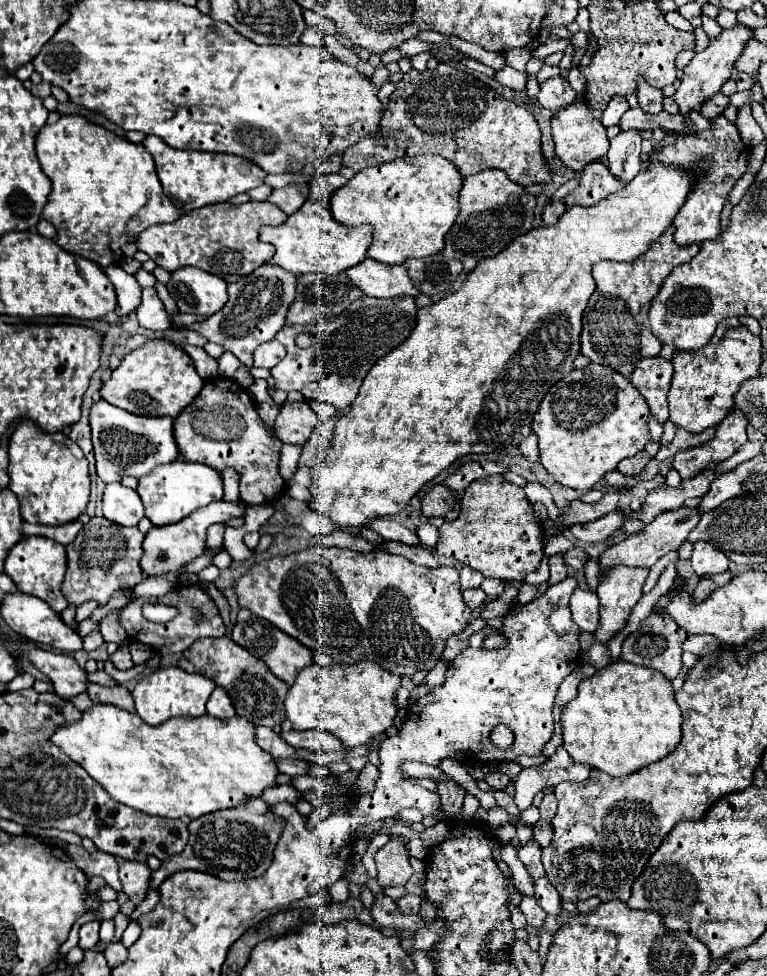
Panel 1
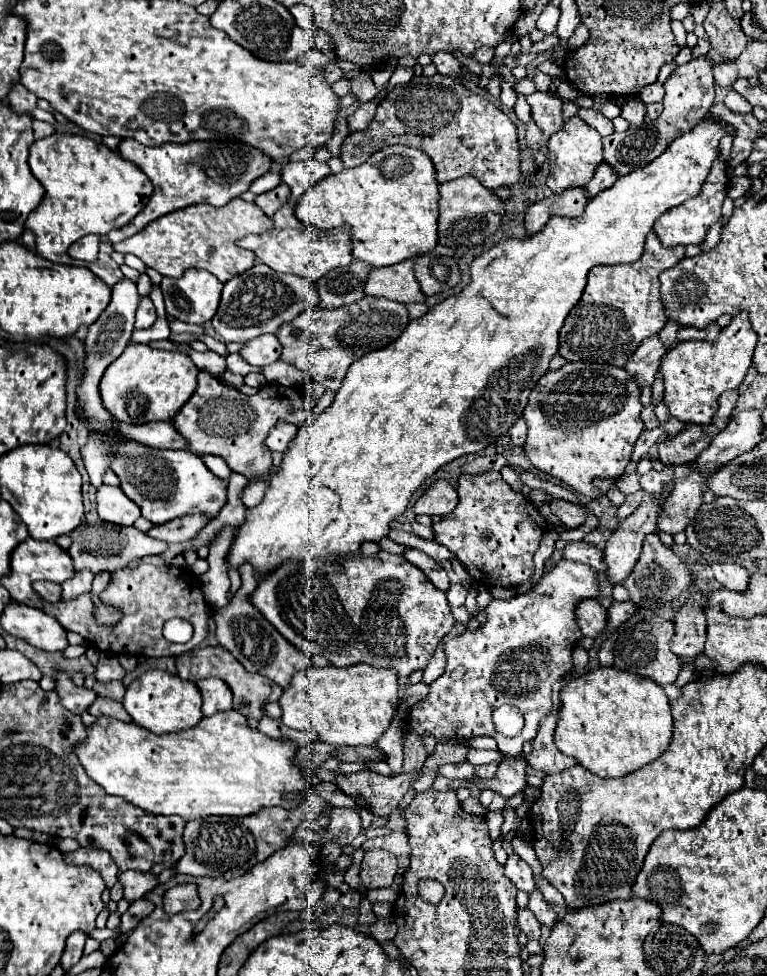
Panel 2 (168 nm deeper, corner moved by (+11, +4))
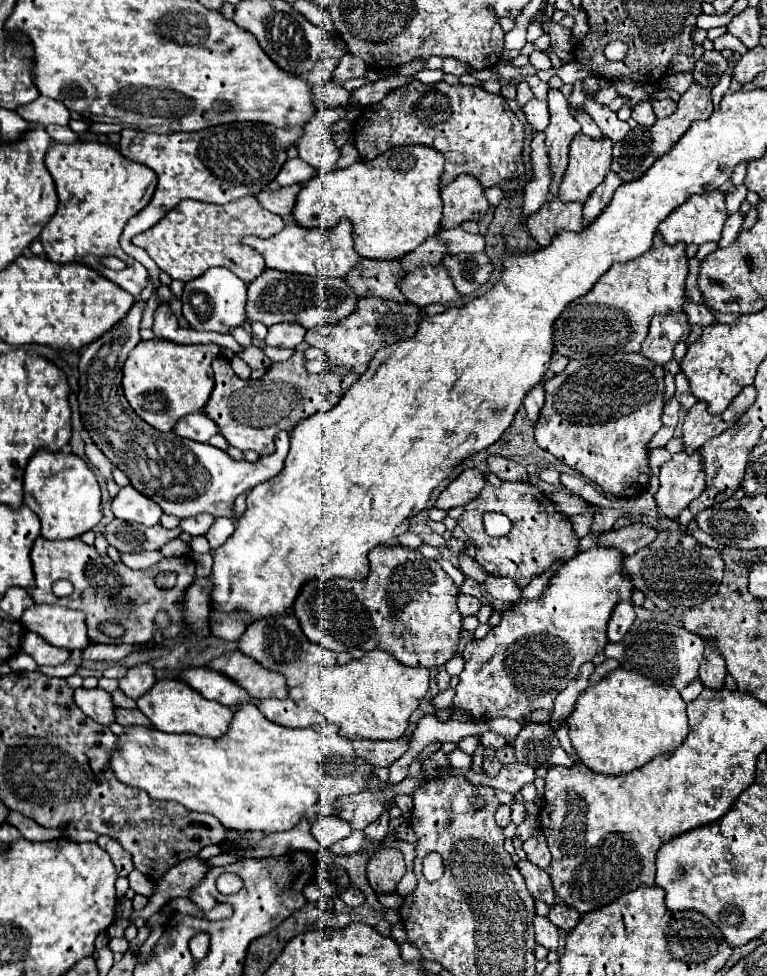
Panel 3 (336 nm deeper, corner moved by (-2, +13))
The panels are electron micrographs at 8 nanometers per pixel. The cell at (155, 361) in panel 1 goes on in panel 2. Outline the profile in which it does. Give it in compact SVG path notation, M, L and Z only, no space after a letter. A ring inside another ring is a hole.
M130 343L124 353L104 371L100 381L100 397L104 407L122 423L140 425L148 421L168 421L194 393L196 375L198 367L184 353Z

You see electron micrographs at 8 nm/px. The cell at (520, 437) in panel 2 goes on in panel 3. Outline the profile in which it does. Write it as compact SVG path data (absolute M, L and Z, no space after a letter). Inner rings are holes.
M539 382L537 386L533 386L533 388L527 392L527 396L525 396L525 400L523 400L529 420L533 420L533 422L537 420L537 416L539 416L539 410L541 410L541 406L543 406L543 400L545 400L543 382Z

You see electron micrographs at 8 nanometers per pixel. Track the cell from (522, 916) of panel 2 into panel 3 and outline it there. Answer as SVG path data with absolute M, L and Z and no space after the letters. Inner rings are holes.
M535 916L535 922L533 924L535 924L535 940L537 940L537 944L541 944L547 950L557 950L559 936L557 936L555 924L551 924L543 916Z

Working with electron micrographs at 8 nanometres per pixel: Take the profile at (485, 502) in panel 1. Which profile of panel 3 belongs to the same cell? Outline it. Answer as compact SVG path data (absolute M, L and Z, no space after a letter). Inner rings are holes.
M487 482L481 494L465 506L465 512L457 524L463 528L467 538L477 544L475 560L481 564L481 568L493 576L507 576L521 588L525 588L533 578L551 570L555 562L567 562L581 552L579 536L573 532L571 520L559 514L555 504L533 484L503 482L503 486L495 488ZM485 512L505 514L513 524L511 532L503 538L487 536L483 528Z

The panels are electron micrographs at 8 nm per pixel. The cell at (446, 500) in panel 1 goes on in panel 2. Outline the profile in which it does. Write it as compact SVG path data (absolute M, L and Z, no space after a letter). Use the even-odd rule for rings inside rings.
M438 479L430 485L430 489L414 503L416 515L446 515L452 513L458 505L458 493L456 489L444 481Z

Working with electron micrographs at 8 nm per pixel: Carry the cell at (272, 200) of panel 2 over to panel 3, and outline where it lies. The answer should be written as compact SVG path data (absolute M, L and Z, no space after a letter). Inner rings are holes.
M293 184L293 186L279 188L279 190L263 190L257 194L257 200L265 210L269 210L281 218L289 218L291 210L295 206L299 188L301 188L299 184Z

